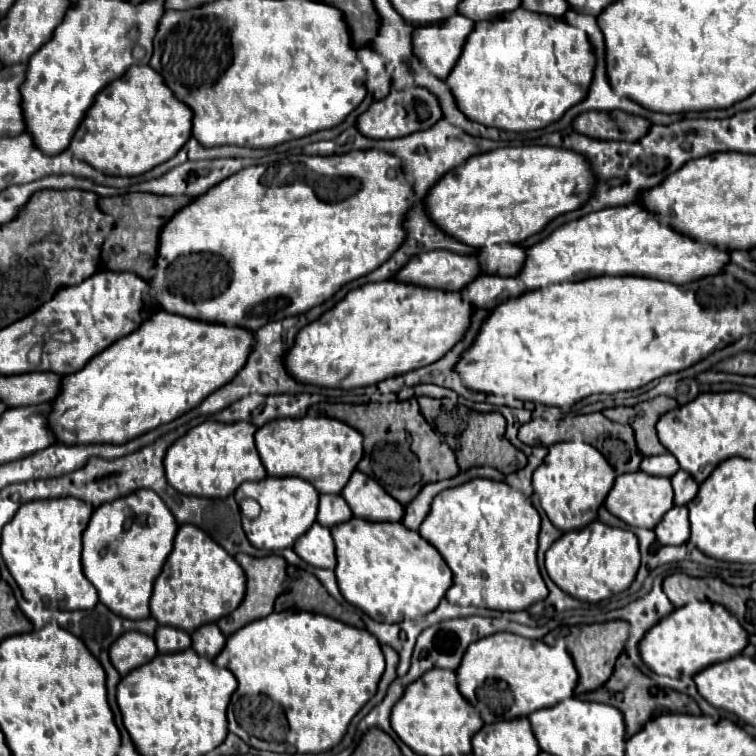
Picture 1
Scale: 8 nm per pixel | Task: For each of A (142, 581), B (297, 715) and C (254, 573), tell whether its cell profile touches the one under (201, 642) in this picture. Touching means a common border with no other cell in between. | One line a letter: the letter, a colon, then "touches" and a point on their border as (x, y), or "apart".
A: apart
B: touches (221, 650)
C: touches (221, 630)

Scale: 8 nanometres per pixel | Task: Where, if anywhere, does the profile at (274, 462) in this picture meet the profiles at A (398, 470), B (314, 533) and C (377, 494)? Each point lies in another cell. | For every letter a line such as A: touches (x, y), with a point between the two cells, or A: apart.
A: touches (348, 424)
B: apart
C: touches (347, 481)

